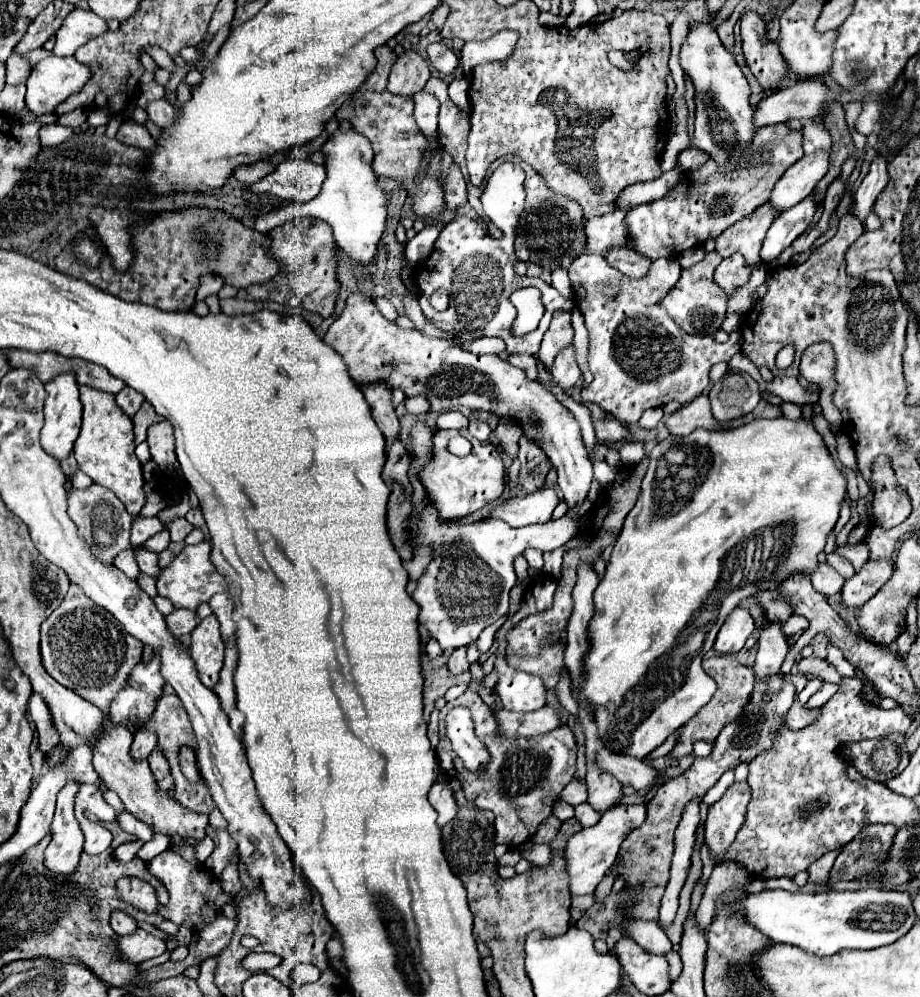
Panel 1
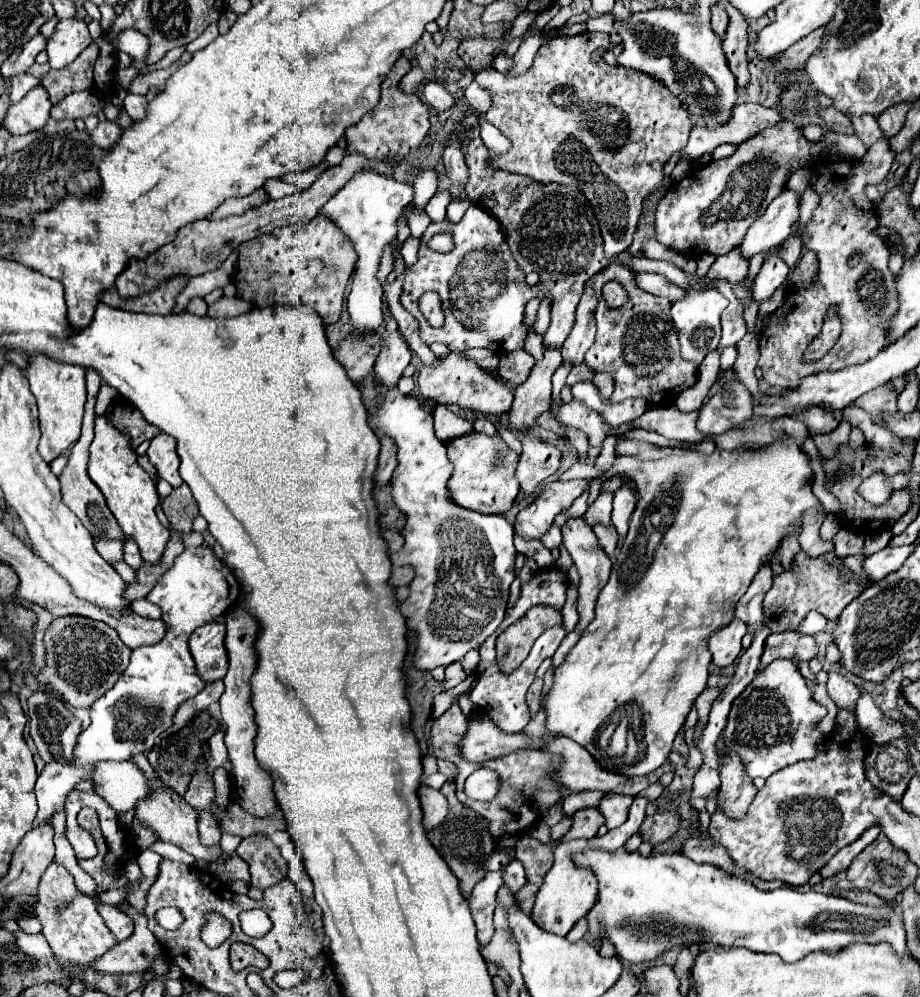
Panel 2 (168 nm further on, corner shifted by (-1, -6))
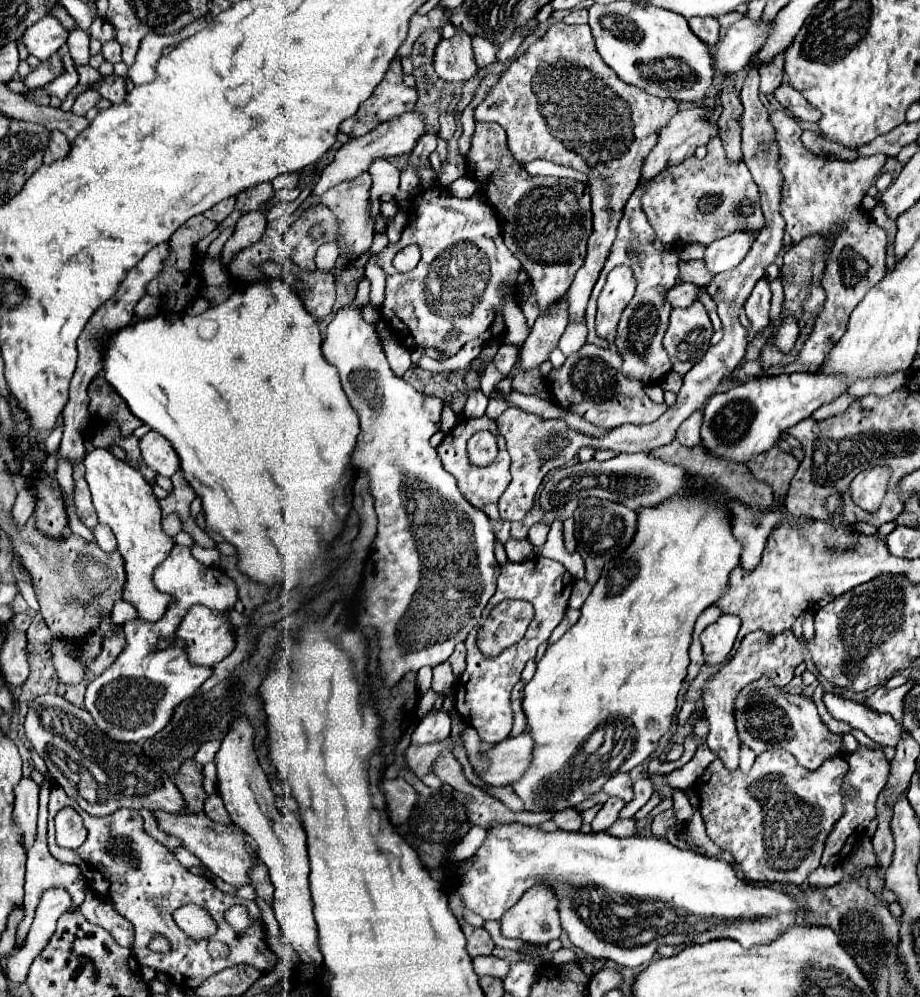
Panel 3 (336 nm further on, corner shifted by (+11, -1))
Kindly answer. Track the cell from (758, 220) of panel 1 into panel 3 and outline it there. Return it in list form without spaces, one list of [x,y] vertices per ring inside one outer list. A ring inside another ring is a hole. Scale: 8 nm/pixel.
[[[680,260],[678,262],[680,268],[680,282],[690,282],[696,286],[706,286],[712,280],[712,274],[708,274],[704,270],[704,260]]]

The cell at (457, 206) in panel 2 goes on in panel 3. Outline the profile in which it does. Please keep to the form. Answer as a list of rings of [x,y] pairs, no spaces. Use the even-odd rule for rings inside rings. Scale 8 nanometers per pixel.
[[[462,176],[458,180],[454,180],[450,186],[448,186],[450,194],[456,196],[456,198],[472,198],[474,192],[478,190],[478,182],[472,178],[472,176]]]

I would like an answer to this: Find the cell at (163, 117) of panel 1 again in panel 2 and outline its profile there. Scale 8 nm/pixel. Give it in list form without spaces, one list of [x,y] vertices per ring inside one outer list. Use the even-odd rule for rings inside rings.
[[[128,93],[126,99],[124,99],[124,109],[126,109],[126,113],[128,113],[134,121],[140,121],[140,119],[144,119],[144,115],[148,113],[148,99],[146,99],[144,95]]]

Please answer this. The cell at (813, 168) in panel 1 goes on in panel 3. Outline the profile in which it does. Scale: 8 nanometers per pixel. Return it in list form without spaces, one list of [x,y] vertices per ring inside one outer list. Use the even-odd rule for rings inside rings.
[[[736,232],[736,234],[730,234],[726,238],[712,242],[704,254],[708,272],[720,274],[720,272],[736,268],[748,254],[752,242],[754,242],[754,238],[748,238],[748,234],[744,234],[744,232]]]

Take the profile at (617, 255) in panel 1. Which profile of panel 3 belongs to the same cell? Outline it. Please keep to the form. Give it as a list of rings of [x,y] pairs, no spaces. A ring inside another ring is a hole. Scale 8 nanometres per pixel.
[[[676,284],[668,292],[668,302],[676,308],[688,308],[692,302],[698,300],[698,286],[692,284]]]

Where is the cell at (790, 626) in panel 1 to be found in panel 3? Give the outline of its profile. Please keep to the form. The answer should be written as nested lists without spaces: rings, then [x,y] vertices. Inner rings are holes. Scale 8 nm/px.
[[[760,630],[748,634],[742,642],[736,654],[730,658],[730,662],[716,672],[702,688],[702,700],[706,708],[706,718],[710,722],[710,734],[706,738],[710,750],[718,754],[718,758],[724,762],[728,770],[738,770],[738,754],[740,754],[740,738],[736,732],[736,718],[734,718],[734,704],[740,694],[740,690],[758,678],[766,676],[772,678],[772,682],[780,688],[784,688],[792,676],[794,668],[802,662],[802,646],[798,638],[788,630],[784,634],[778,634],[774,638],[768,638],[766,634],[760,634]]]

